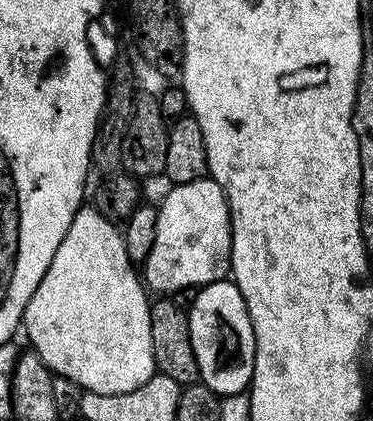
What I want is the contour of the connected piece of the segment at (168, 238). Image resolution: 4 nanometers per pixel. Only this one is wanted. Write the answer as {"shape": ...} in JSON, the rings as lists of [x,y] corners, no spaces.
{"shape":[[[206,176],[199,180],[191,180],[191,184],[173,186],[170,191],[157,206],[155,244],[143,263],[144,285],[150,291],[158,290],[156,293],[161,296],[176,295],[176,290],[185,290],[188,286],[200,288],[208,282],[219,282],[230,273],[231,216],[225,189],[214,178]]]}

